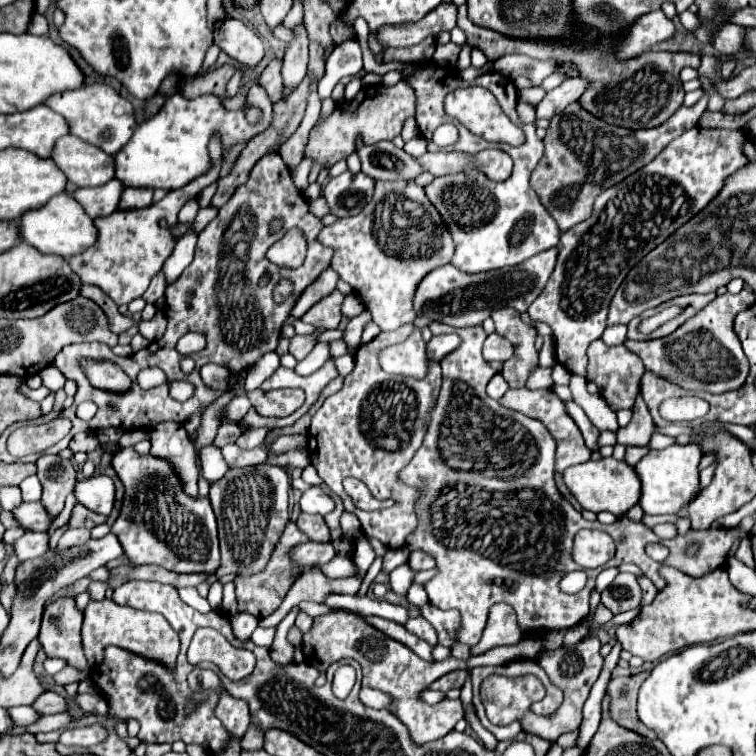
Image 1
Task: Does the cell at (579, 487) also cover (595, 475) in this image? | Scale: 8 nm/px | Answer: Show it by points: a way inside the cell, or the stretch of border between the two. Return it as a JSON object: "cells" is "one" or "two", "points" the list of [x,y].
{"cells":"one","points":[[590,483]]}

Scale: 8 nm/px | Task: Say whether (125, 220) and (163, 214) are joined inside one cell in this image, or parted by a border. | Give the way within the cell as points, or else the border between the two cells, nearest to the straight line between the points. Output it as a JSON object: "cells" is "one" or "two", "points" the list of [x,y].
{"cells":"one","points":[[145,223]]}

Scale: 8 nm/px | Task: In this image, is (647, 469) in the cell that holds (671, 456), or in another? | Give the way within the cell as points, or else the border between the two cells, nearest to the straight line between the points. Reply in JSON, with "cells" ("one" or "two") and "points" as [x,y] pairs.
{"cells":"one","points":[[660,469]]}

